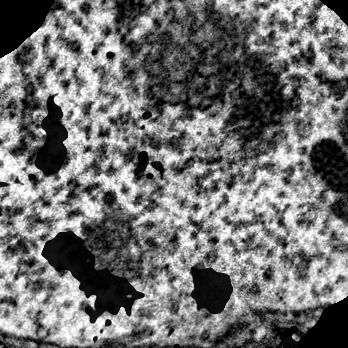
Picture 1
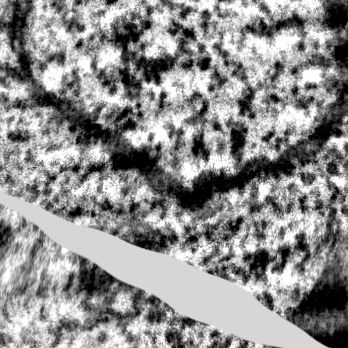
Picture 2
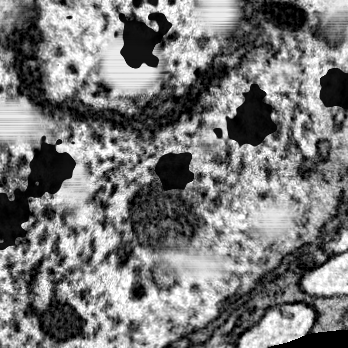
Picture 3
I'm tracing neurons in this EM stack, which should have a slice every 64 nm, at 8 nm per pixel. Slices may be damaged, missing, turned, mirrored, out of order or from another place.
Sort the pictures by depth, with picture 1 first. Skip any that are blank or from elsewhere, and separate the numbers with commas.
1, 3, 2

